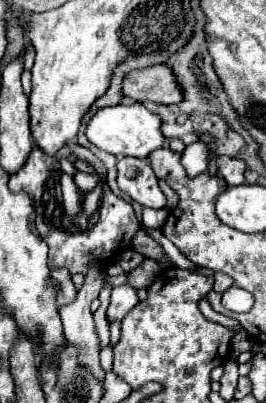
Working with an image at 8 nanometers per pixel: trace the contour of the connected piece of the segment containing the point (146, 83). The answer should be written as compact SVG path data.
M154 65L136 69L124 79L124 95L134 101L154 101L162 105L180 103L184 99L182 87L168 65Z

